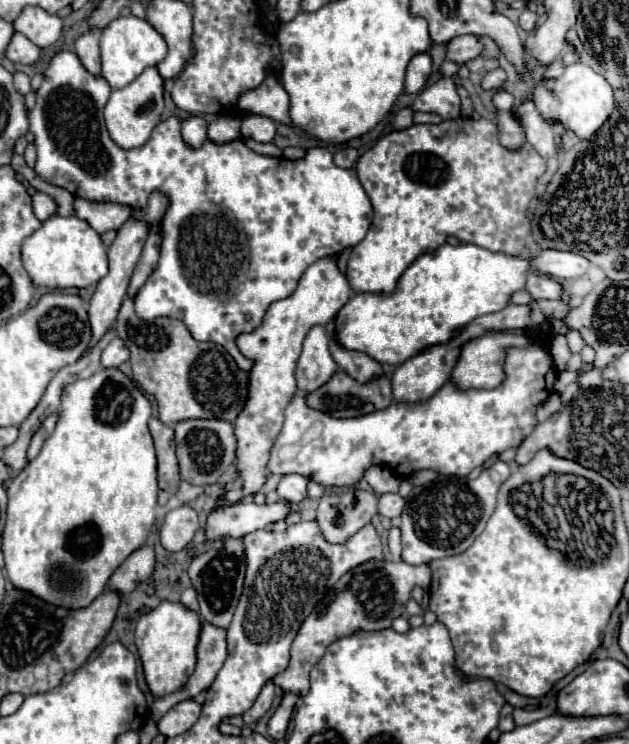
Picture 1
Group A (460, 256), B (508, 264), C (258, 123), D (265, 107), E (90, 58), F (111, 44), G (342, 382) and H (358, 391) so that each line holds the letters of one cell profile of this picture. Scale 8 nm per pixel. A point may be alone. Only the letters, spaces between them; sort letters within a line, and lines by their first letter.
A B
C
D
E
F
G H

